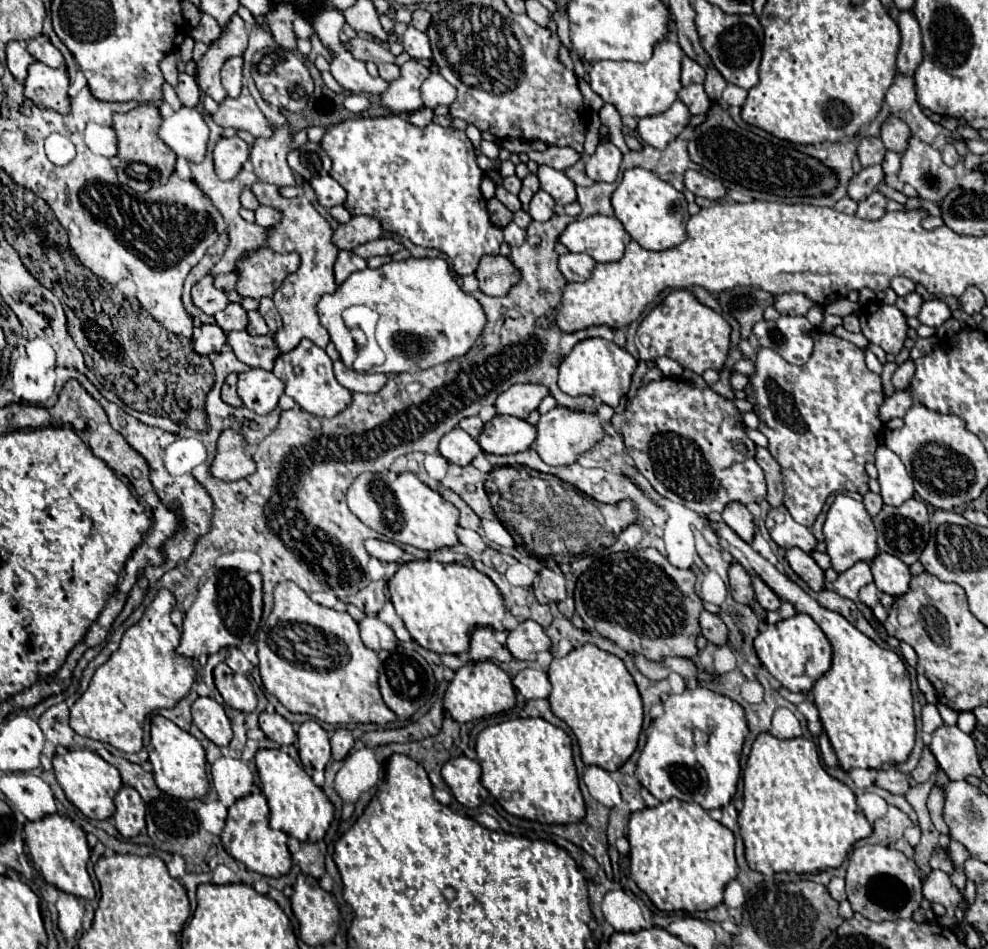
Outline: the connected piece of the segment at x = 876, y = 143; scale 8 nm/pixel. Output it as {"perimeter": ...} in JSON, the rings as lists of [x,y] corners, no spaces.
{"perimeter":[[[864,137],[864,139],[860,139],[858,157],[860,157],[862,167],[884,163],[884,155],[886,155],[886,147],[880,141],[880,137]]]}

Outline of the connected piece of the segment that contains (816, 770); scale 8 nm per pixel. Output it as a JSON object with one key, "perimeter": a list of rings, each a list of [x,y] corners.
{"perimeter":[[[760,733],[744,769],[744,809],[738,815],[750,869],[772,875],[780,871],[816,873],[840,867],[854,843],[872,835],[852,789],[828,775],[812,739],[776,739]]]}

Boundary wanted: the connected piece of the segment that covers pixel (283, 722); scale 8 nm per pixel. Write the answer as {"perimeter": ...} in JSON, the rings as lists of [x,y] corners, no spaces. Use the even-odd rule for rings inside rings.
{"perimeter":[[[276,711],[260,713],[260,729],[264,731],[264,735],[268,739],[272,739],[280,745],[292,745],[298,739],[292,723],[288,719],[284,719],[282,715],[278,715]]]}

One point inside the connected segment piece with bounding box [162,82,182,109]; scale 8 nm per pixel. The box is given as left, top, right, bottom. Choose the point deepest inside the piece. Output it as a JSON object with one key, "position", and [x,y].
{"position":[169,94]}

